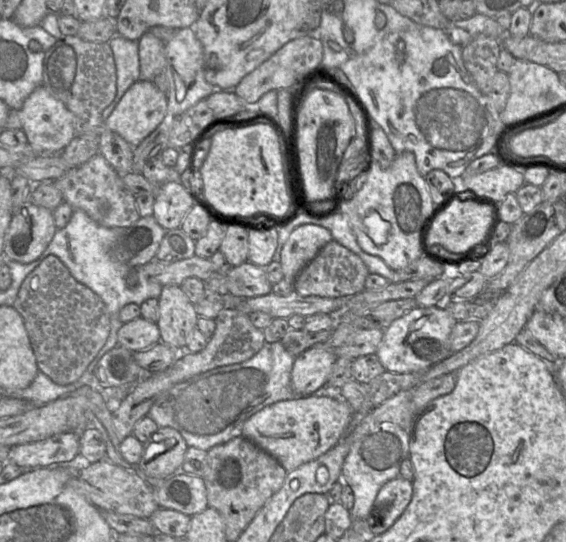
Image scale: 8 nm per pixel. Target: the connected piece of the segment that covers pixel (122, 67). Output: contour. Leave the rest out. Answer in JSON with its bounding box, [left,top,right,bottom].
[102,34,140,122]

